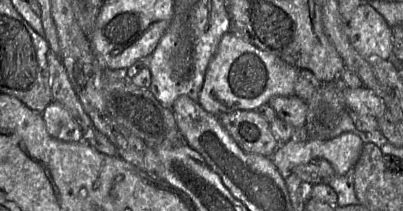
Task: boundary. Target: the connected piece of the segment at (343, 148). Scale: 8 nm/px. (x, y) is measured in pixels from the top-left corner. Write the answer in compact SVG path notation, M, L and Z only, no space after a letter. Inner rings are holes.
M345 132L324 141L320 148L320 157L330 162L336 175L343 176L355 167L363 145L364 142L358 135Z

